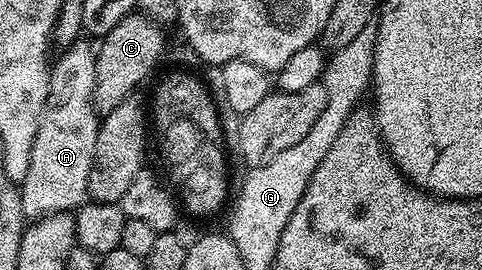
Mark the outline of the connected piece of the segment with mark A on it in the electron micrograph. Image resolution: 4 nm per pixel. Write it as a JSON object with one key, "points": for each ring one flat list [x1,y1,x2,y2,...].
{"points":[[86,39,75,41,69,49,59,52,51,64,48,95,42,108,36,139,32,143,32,159,28,162,28,175,24,175,20,183,23,218,45,219,60,213,70,213,87,200,88,175,92,171,96,135,100,124,100,115,94,110,92,99,92,91,96,87,96,52,92,45,90,49,89,43,91,44]]}

